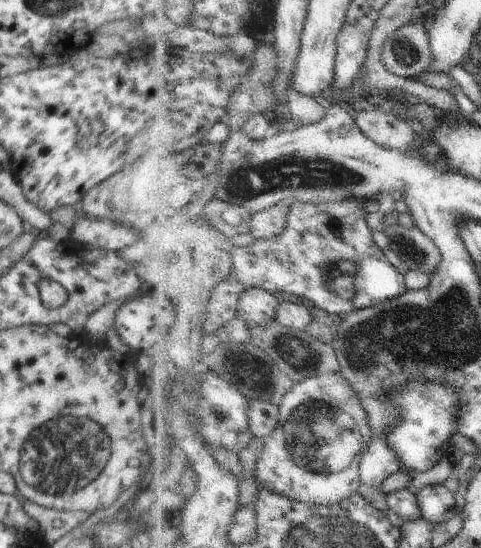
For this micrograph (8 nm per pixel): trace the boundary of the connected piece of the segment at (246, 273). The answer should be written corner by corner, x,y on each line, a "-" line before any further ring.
356,197
335,203
305,203
297,201
292,207
286,232
274,240
257,239
248,247
235,246
233,252
234,266
232,274
221,282
214,291
209,311
206,315
203,335
218,336
220,329
239,316
239,302
243,293
252,287
264,287
276,294
288,293
305,297
318,307
336,313
342,317
356,309
402,296
408,292
405,274
390,262
387,251
378,246
374,240
374,230
368,224
368,213
364,204

